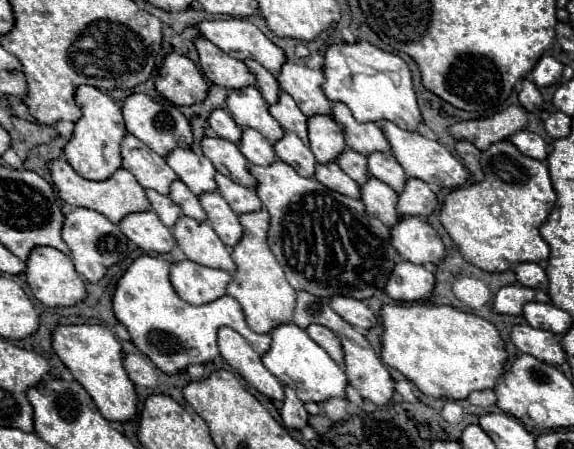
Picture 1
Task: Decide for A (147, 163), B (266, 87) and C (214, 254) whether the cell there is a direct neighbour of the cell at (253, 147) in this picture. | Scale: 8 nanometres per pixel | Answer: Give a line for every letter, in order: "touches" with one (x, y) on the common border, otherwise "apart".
A: apart
B: apart
C: apart

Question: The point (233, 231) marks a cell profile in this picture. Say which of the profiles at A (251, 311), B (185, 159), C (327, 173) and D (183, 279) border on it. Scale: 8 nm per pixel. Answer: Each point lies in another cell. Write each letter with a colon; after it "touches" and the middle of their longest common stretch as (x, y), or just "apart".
A: touches (243, 232)
B: touches (207, 192)
C: apart
D: apart

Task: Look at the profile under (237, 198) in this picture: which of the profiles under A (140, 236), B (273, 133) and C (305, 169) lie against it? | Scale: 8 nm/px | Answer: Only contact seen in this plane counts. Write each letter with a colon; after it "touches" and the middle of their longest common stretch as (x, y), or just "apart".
A: apart
B: apart
C: apart

